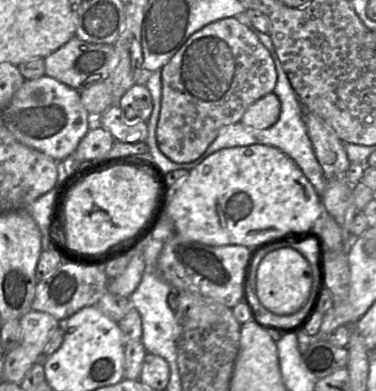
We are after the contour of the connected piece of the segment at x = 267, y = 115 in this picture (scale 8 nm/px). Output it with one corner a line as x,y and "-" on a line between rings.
268,93
251,104
241,122
255,129
266,129
274,125
281,113
281,101
274,93

